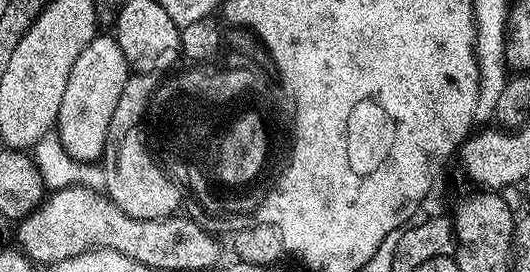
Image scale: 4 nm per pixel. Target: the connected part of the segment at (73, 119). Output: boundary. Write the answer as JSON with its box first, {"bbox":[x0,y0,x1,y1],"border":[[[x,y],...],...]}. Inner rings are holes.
{"bbox":[55,34,129,162],"border":[[[97,34],[90,46],[78,54],[78,62],[74,62],[74,70],[70,70],[66,91],[62,94],[62,106],[55,125],[64,148],[76,160],[96,162],[103,157],[106,130],[110,130],[114,106],[118,106],[122,86],[126,86],[129,75],[126,54],[122,54],[122,46],[118,46],[115,35]]]}

